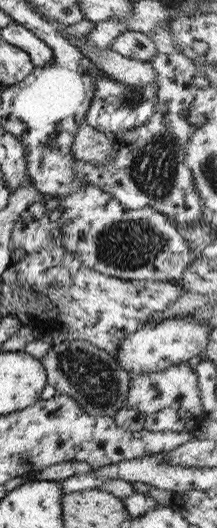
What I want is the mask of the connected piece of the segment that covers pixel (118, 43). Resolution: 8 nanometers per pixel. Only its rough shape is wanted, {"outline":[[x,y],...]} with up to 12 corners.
{"outline":[[130,30],[114,37],[110,49],[122,57],[151,62],[151,36]]}

